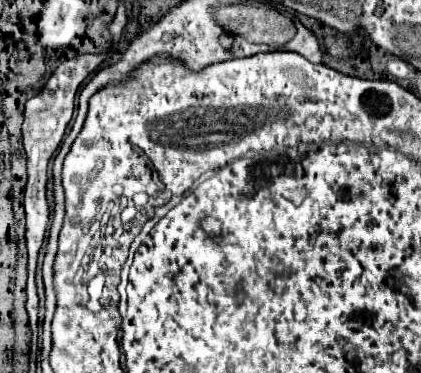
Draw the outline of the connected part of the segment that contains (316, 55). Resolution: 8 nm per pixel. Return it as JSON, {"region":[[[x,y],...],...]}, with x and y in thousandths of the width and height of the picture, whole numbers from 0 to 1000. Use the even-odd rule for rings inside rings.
{"region":[[[710,59],[710,80],[705,80],[701,107],[686,113],[686,134],[724,150],[739,166],[767,166],[767,145],[772,145],[762,118],[753,113],[753,97],[734,75],[724,75],[715,59]]]}

